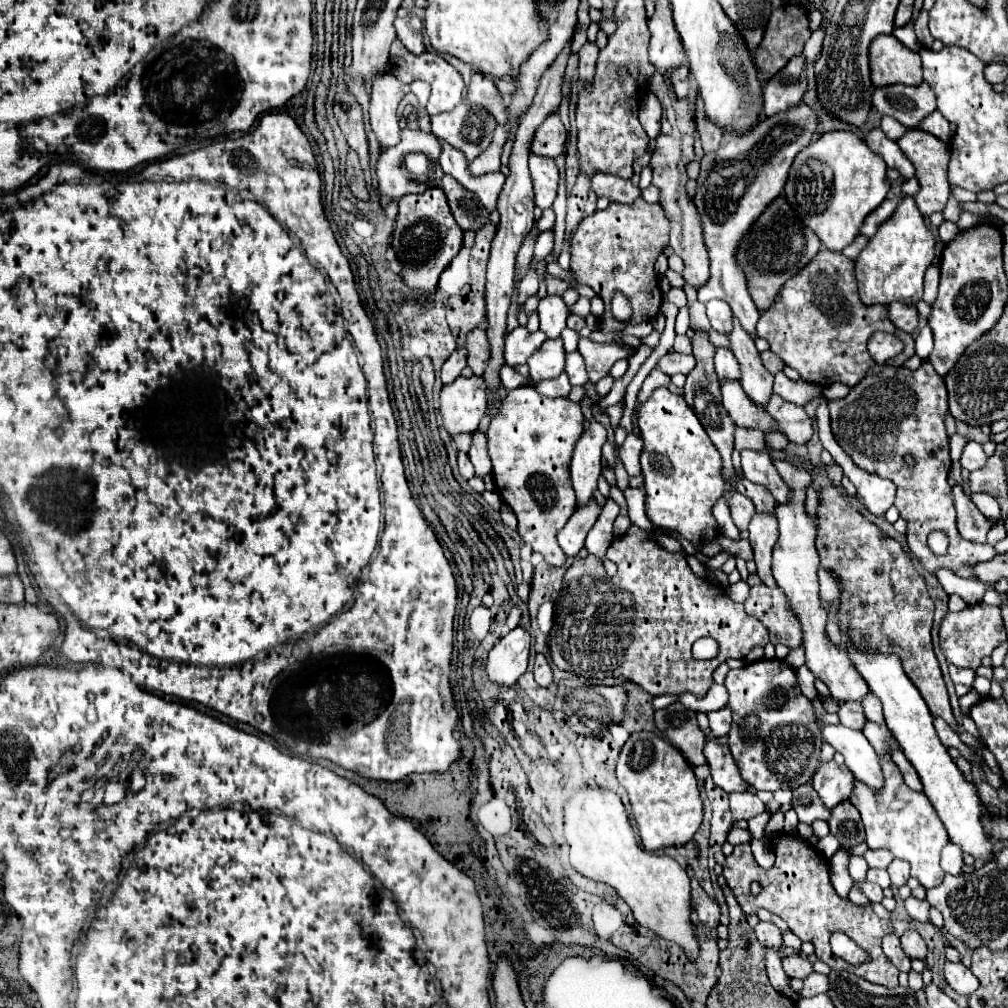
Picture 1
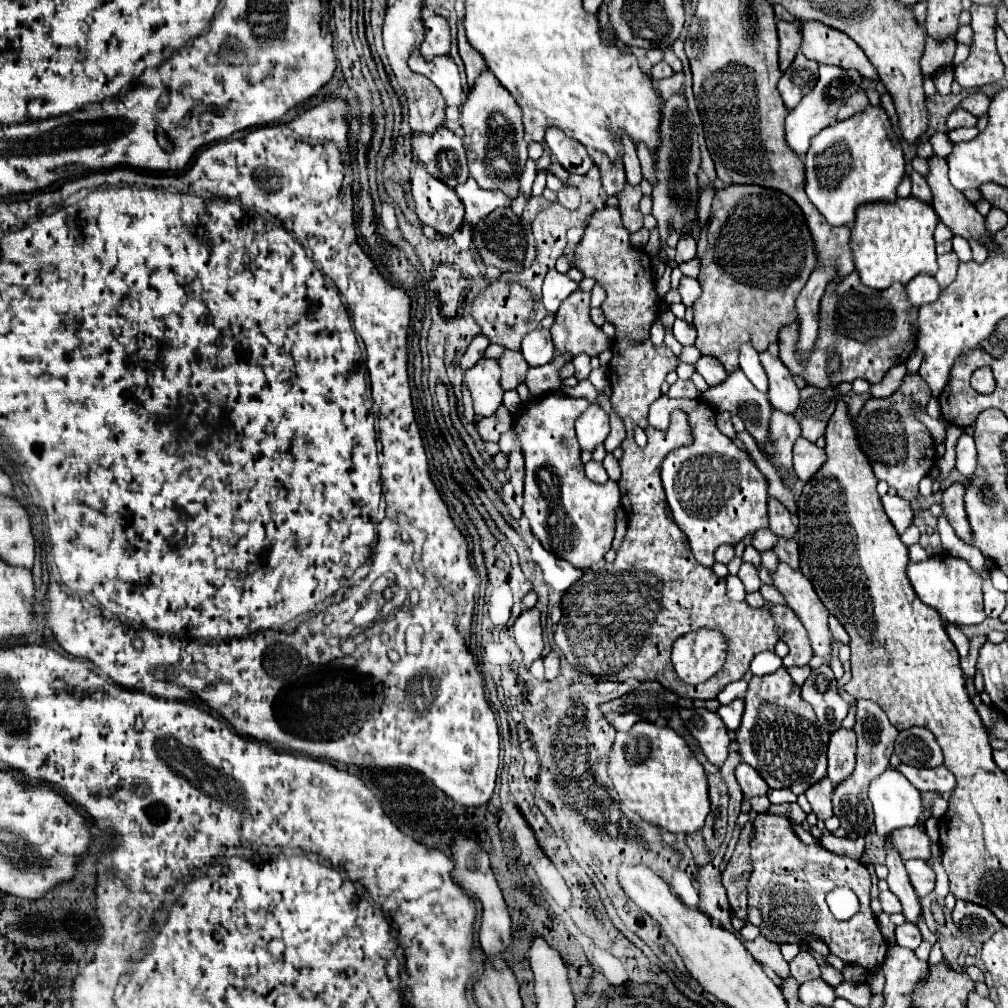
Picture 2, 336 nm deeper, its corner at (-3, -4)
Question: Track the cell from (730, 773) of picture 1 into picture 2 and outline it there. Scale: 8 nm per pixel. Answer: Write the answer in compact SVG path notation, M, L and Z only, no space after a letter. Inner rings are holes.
M739 764L735 768L735 778L743 790L743 796L745 798L751 798L751 796L763 796L767 794L769 786L767 782L755 772L755 768L751 768L749 764Z

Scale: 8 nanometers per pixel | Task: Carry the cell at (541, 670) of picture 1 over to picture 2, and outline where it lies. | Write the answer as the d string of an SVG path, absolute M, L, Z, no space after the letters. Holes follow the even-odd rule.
M549 652L545 656L545 678L547 680L553 680L559 676L559 654L557 652Z

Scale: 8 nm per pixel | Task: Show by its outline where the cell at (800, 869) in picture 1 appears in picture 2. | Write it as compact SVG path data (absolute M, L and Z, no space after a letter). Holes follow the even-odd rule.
M759 814L753 824L757 832L751 840L753 872L747 882L749 922L755 924L767 940L803 944L819 938L829 946L831 954L839 956L845 964L857 964L865 970L881 968L887 954L887 942L869 908L871 880L867 868L859 860L835 856L823 846L803 844L793 834L785 816ZM839 886L851 888L861 902L859 912L845 922L833 918L825 902L825 896Z

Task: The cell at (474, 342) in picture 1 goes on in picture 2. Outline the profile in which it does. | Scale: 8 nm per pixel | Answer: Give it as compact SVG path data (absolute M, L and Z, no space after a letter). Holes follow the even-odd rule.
M505 350L503 356L499 358L499 368L501 368L501 386L505 390L515 390L519 382L525 380L527 374L527 362L523 360L521 352Z

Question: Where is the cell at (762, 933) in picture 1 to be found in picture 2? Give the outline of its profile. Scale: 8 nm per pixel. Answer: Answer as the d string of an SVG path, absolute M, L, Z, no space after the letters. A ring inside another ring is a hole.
M801 950L791 962L789 962L789 968L791 968L791 976L803 984L807 980L815 980L819 978L819 966L815 962L815 958L809 956L807 950Z

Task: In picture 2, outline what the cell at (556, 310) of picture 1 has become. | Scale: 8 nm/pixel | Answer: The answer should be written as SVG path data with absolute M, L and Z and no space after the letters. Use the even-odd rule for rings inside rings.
M553 268L545 276L545 282L543 282L543 304L545 304L547 312L555 314L559 304L575 290L577 290L577 284L567 274L561 274Z

